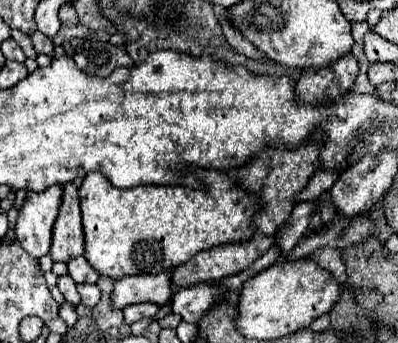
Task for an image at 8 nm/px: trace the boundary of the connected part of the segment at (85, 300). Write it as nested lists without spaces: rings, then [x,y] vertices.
[[[79,283],[79,285],[77,285],[77,291],[79,291],[79,295],[81,295],[81,303],[83,303],[85,307],[93,307],[93,305],[97,305],[97,301],[99,301],[99,297],[101,297],[101,291],[99,291],[97,285]]]

